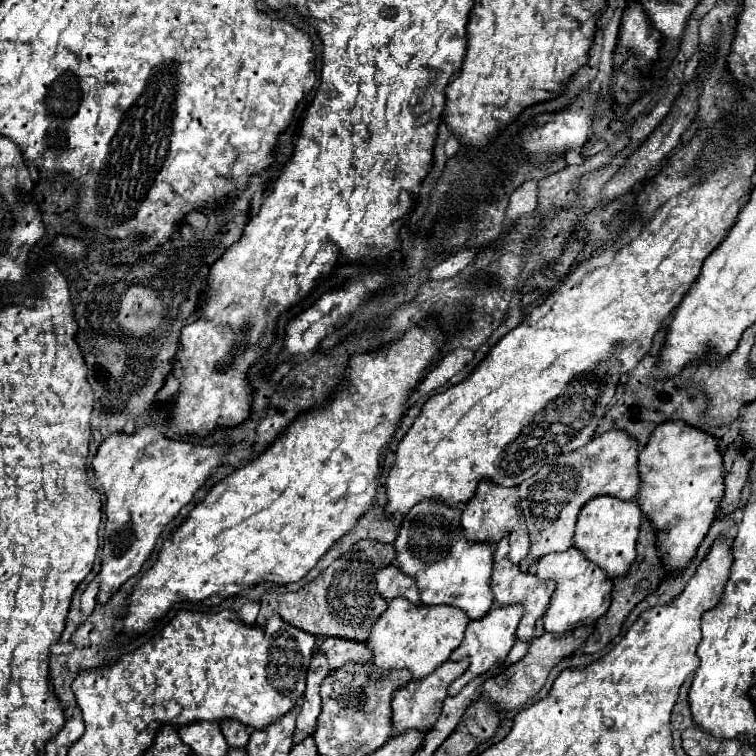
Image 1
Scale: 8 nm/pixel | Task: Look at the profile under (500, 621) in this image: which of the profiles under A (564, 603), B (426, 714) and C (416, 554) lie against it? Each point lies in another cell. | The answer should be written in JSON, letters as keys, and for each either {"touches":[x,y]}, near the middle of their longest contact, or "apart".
{"A":"apart","B":{"touches":[461,674]},"C":{"touches":[483,616]}}

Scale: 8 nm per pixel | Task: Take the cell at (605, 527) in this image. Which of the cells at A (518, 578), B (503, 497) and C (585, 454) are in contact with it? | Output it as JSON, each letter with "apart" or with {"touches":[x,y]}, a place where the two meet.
{"A":"apart","B":"apart","C":{"touches":[589,500]}}

